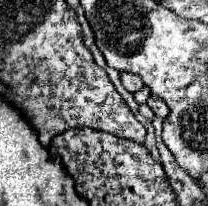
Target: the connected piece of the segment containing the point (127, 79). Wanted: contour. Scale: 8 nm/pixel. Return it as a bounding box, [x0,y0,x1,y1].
[121,72,143,92]

